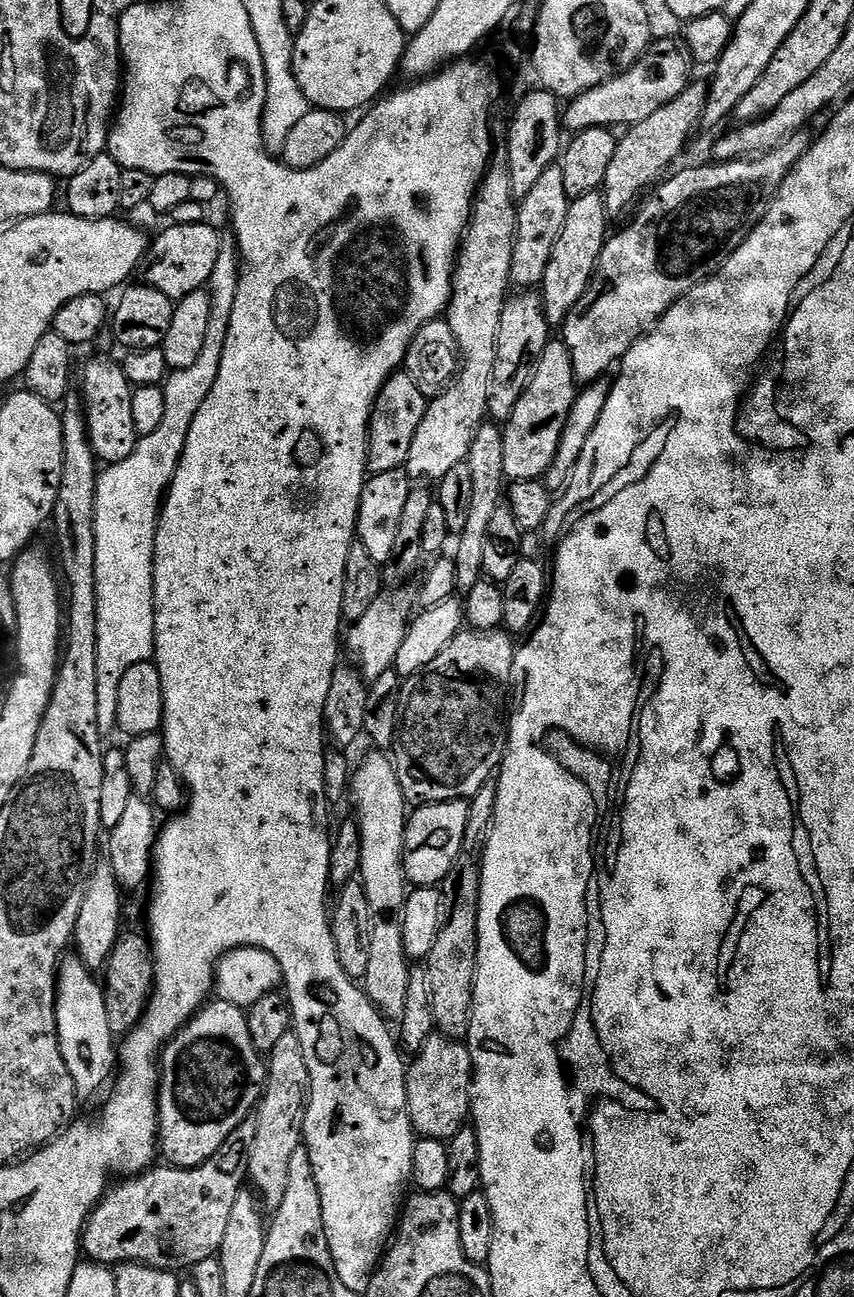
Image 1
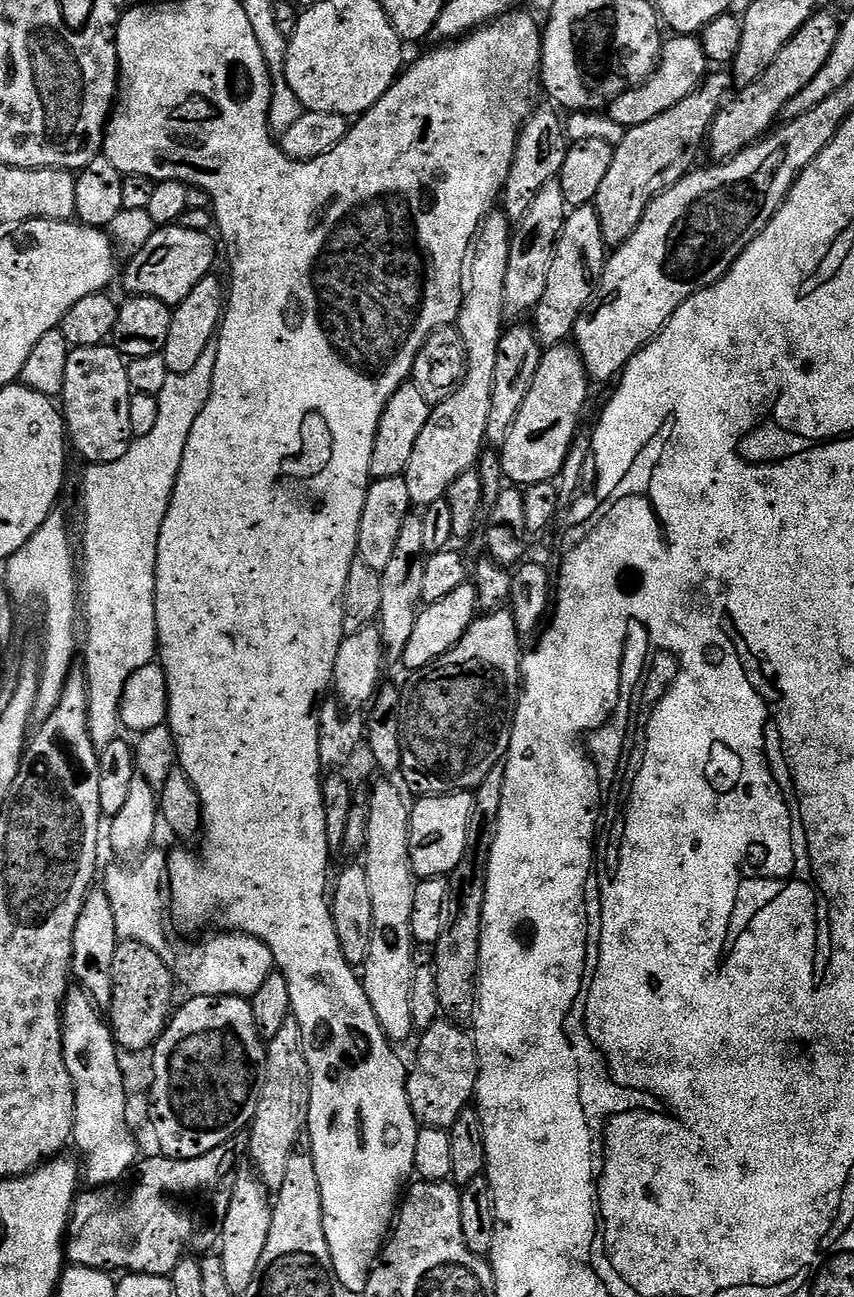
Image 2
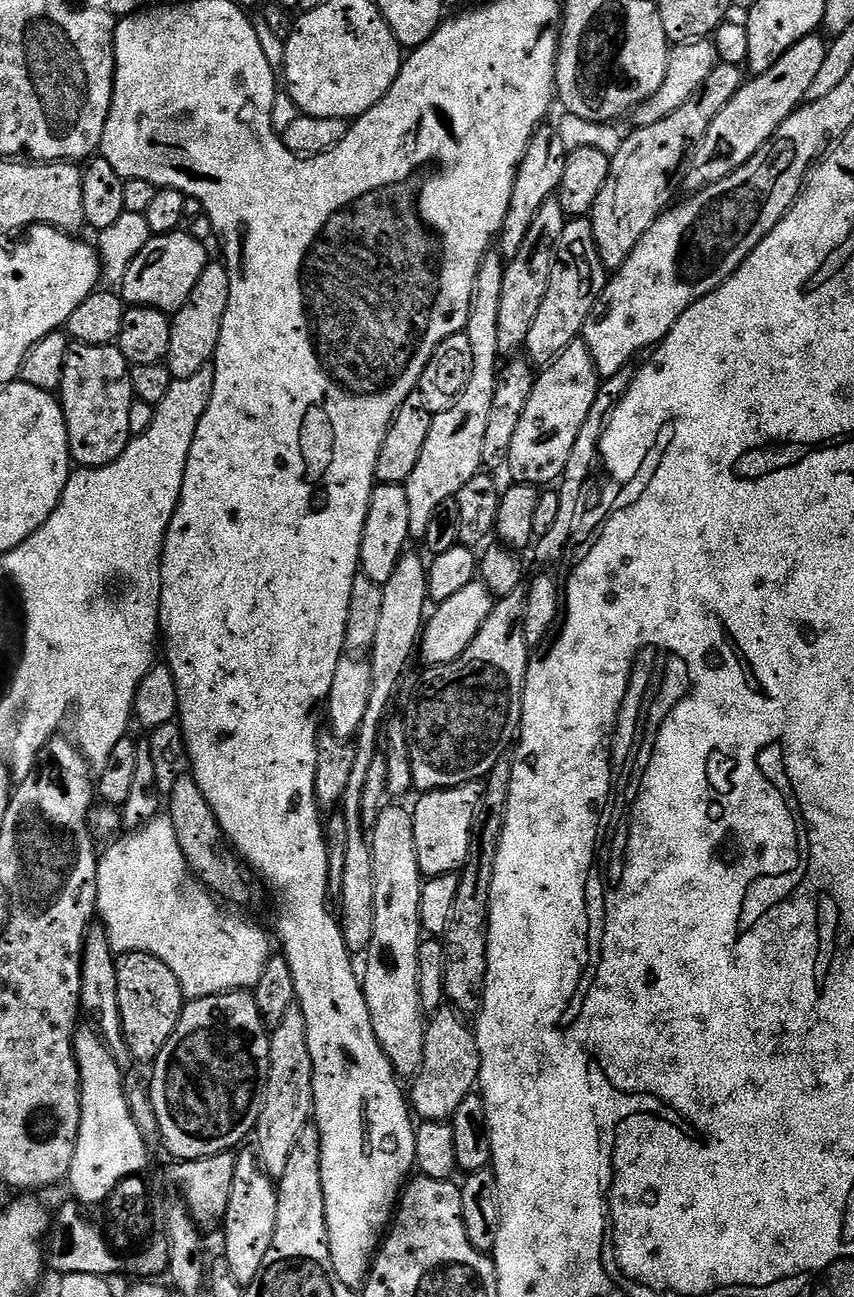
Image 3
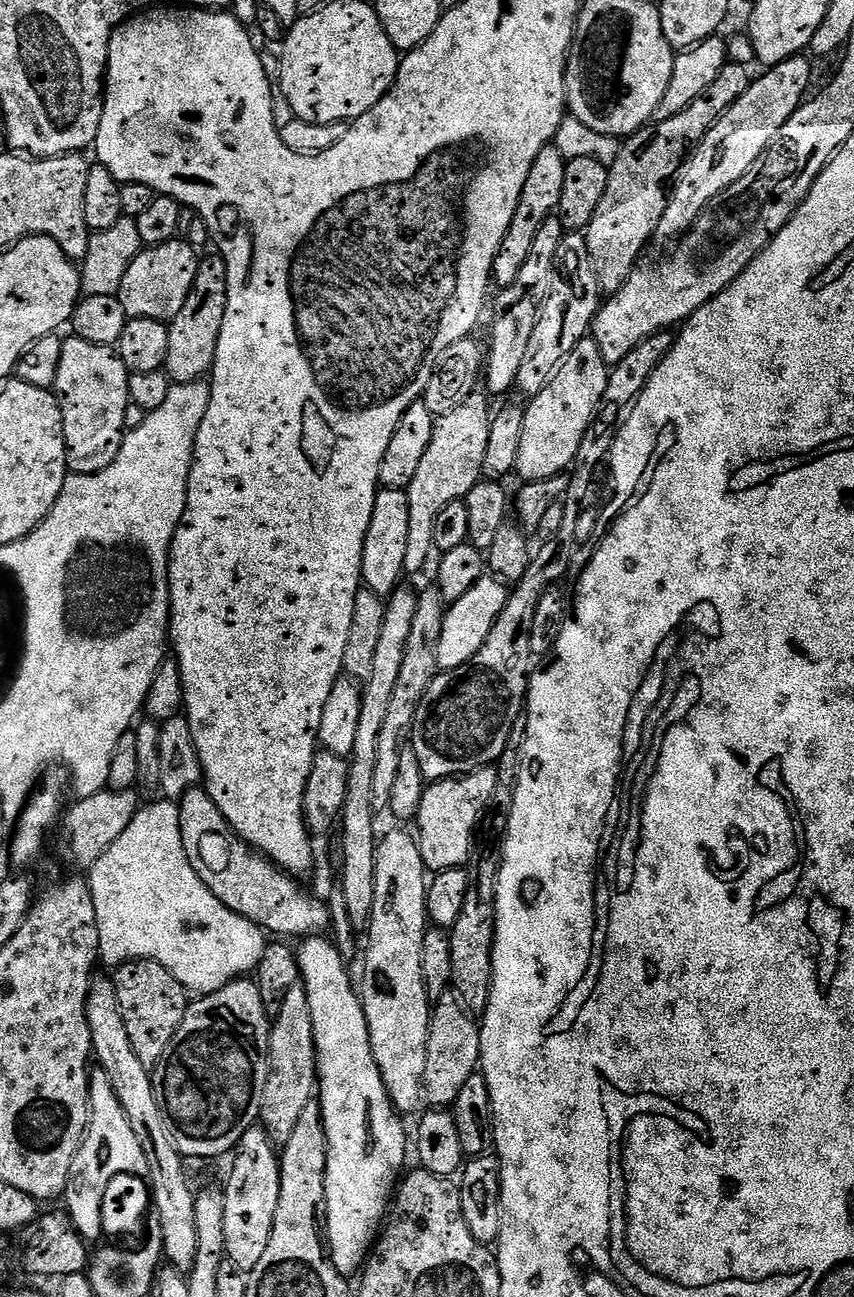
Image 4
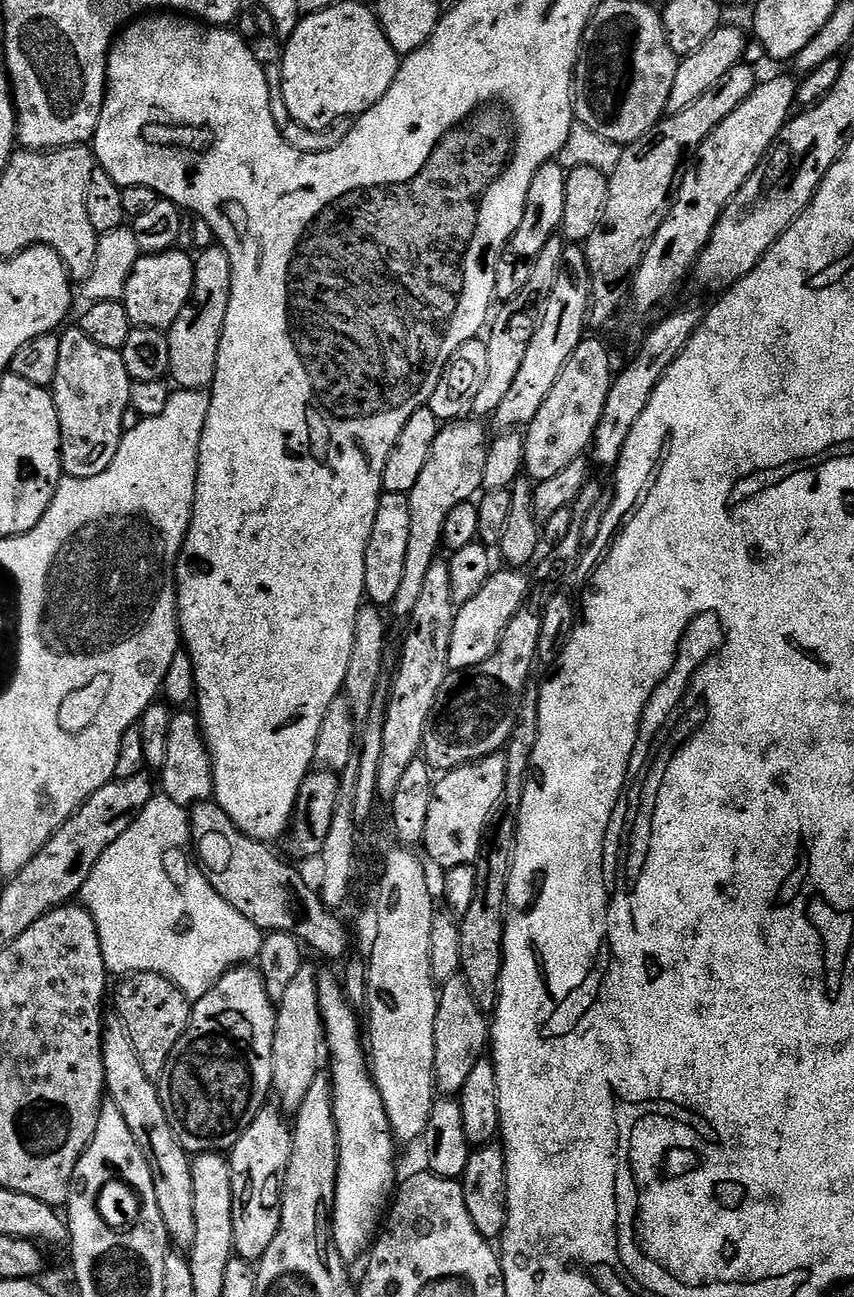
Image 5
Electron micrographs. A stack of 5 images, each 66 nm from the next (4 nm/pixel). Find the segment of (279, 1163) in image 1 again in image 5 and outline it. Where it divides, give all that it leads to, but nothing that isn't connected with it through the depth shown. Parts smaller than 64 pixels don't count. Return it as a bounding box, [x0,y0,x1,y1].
[272,962,326,1114]

